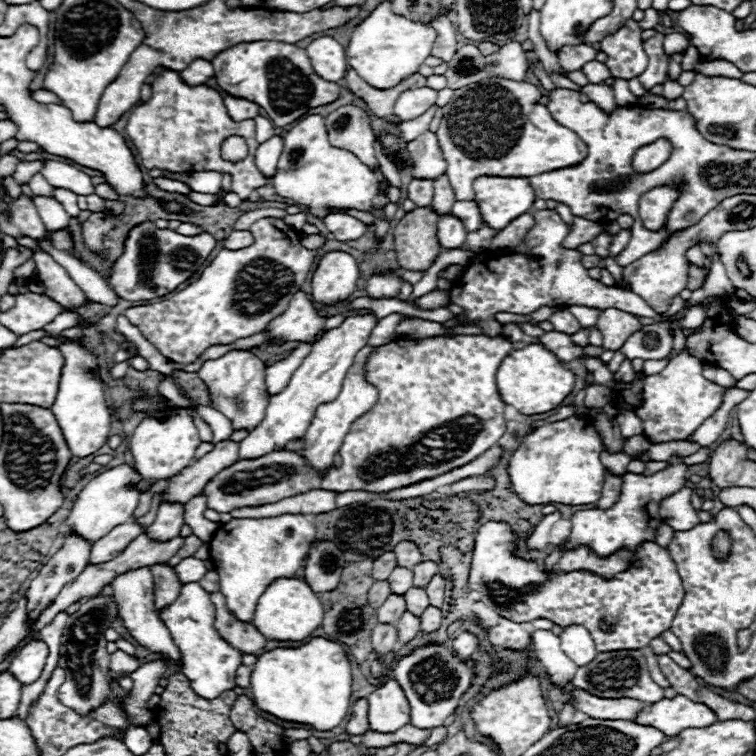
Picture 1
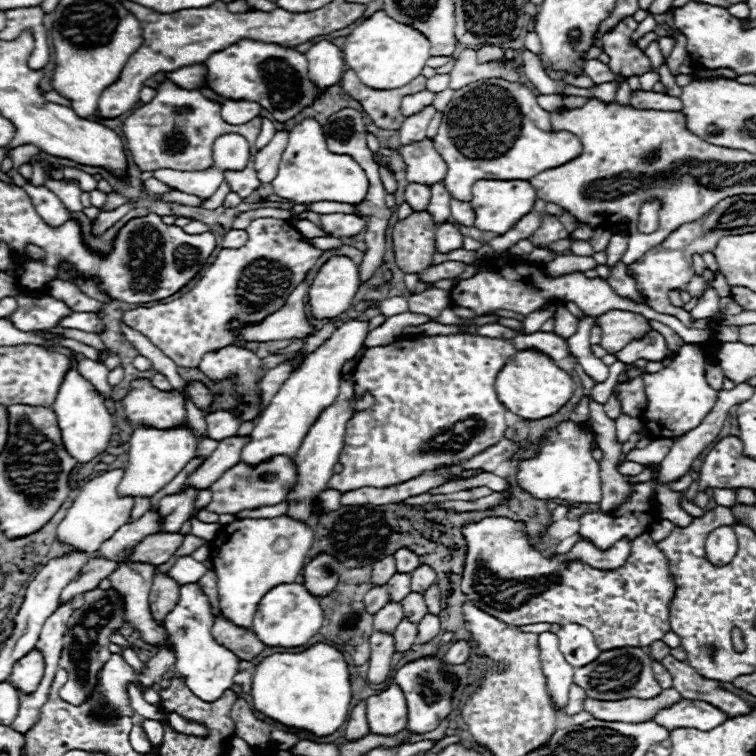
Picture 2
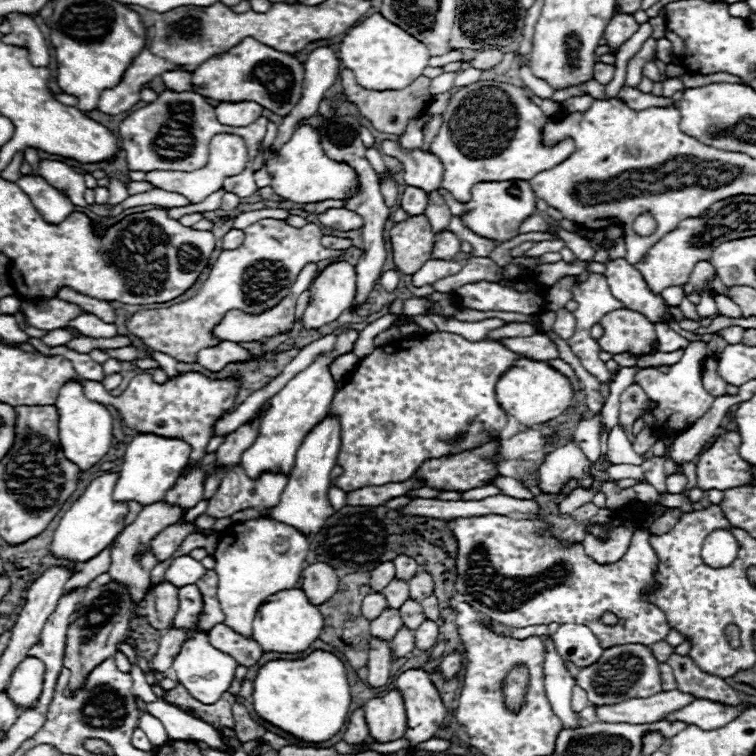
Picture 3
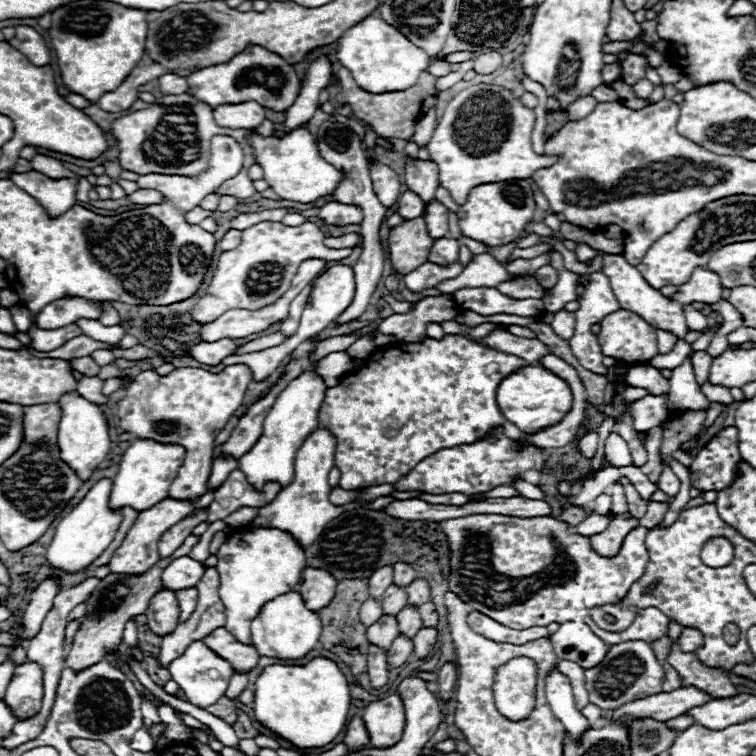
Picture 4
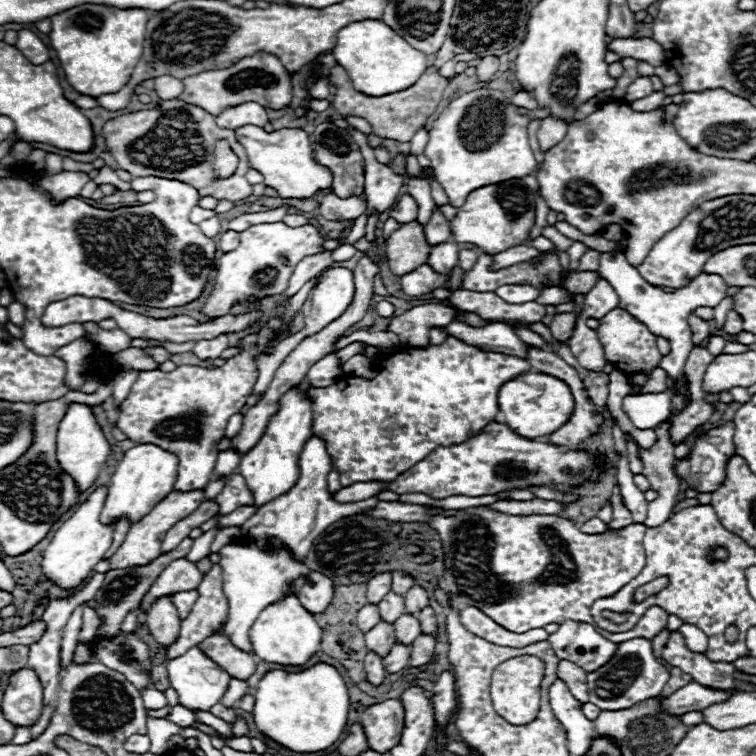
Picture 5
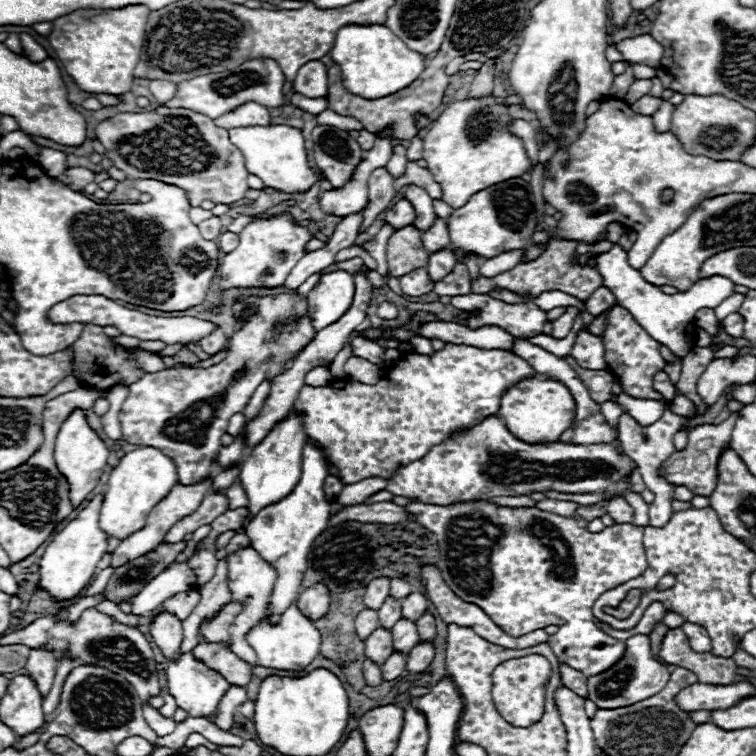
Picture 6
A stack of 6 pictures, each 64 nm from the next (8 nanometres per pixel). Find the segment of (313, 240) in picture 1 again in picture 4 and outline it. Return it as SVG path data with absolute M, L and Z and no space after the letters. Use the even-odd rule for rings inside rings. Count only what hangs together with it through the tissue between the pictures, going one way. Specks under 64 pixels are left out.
M346 234L342 238L324 238L324 244L328 248L354 248L358 244L358 236L356 234Z

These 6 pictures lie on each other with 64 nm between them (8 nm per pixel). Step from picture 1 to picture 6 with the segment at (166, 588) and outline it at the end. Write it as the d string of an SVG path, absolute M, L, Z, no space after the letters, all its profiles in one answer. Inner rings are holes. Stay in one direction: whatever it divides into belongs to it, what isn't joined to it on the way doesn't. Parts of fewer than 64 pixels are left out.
M162 612L158 616L152 616L150 622L150 634L162 654L168 660L180 658L180 642L182 642L182 624L172 612Z

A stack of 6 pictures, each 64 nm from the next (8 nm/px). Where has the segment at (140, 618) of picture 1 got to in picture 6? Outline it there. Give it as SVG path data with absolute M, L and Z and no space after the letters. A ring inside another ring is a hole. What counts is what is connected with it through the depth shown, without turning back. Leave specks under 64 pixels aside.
M204 480L204 482L194 484L194 486L180 486L180 484L176 484L176 486L168 492L168 496L162 498L162 500L156 504L156 508L148 514L144 528L138 530L136 534L130 534L128 538L122 540L122 544L120 544L120 546L114 550L114 554L112 554L110 566L112 566L112 568L124 566L124 564L128 564L128 562L132 562L132 560L136 560L136 558L140 558L140 556L144 556L144 554L156 550L156 546L164 540L166 532L168 532L178 520L182 520L184 516L192 514L192 512L200 506L200 502L204 500L204 496L210 494L210 492L212 492L212 482L210 482L210 480Z

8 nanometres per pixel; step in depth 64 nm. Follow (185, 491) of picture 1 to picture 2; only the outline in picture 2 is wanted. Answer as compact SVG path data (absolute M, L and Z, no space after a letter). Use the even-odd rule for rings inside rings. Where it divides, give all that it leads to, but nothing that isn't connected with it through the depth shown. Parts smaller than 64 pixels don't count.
M232 436L226 438L218 444L218 448L202 462L200 468L196 468L184 482L184 486L180 490L186 490L188 486L196 488L196 490L204 490L208 488L212 482L216 482L216 478L220 478L220 474L232 466L236 466L236 462L240 462L240 450L246 444L248 436L240 438L240 436Z

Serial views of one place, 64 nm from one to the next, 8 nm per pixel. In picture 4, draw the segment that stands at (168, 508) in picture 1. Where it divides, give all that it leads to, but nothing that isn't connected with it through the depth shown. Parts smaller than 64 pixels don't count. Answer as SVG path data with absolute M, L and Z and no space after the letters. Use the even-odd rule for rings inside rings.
M244 364L228 366L220 374L210 374L202 368L176 368L168 376L158 376L154 370L140 372L118 400L120 426L136 438L152 438L164 444L182 444L186 448L184 464L168 490L168 498L200 498L206 494L212 468L212 442L226 426L228 418L242 406L246 386L252 372ZM84 376L77 385L77 392L87 400L95 404L105 404L108 397L102 394L103 380L99 377Z

